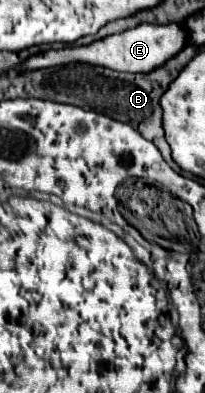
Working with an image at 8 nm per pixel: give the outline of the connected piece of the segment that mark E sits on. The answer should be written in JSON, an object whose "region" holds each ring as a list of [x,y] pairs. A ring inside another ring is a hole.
{"region":[[[143,23],[135,29],[123,31],[119,35],[105,37],[101,41],[95,41],[85,47],[71,47],[71,49],[57,49],[57,51],[43,51],[37,55],[31,55],[21,63],[17,71],[33,71],[33,69],[43,69],[43,67],[55,67],[71,61],[81,61],[81,63],[97,63],[101,67],[109,67],[113,71],[127,71],[127,73],[147,73],[157,69],[161,63],[165,63],[169,57],[177,55],[185,47],[185,35],[181,35],[181,25],[171,23],[169,27],[161,25],[151,25]]]}

